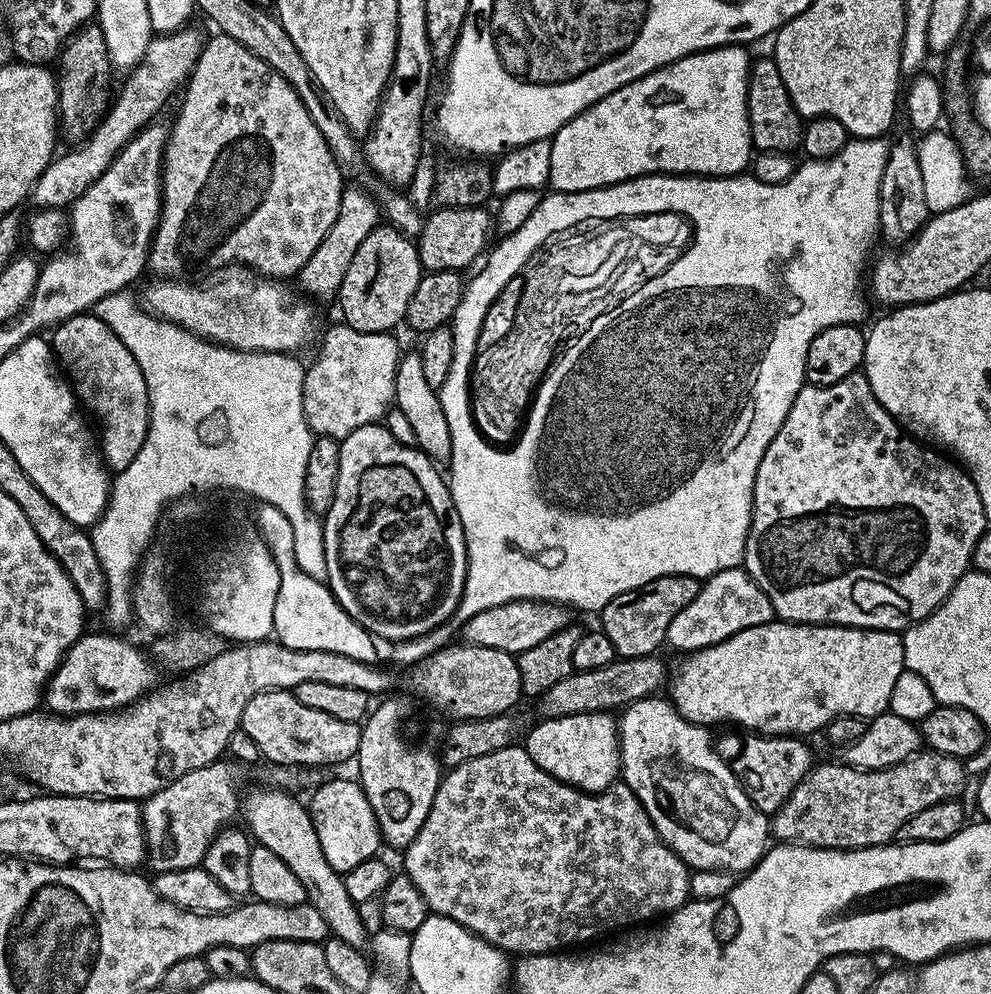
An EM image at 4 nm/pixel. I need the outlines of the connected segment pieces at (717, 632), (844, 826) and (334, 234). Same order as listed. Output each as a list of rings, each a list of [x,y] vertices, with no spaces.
[[[743,567],[727,568],[707,577],[700,592],[676,615],[675,623],[684,624],[684,640],[693,649],[717,644],[750,626],[771,624],[774,620],[770,598],[753,582]]]
[[[924,750],[911,762],[876,771],[861,771],[851,766],[840,769],[830,764],[817,763],[802,783],[788,797],[788,803],[770,820],[770,832],[780,842],[803,842],[817,848],[877,847],[897,839],[899,830],[910,818],[941,802],[952,802],[964,788],[963,759]]]
[[[352,186],[345,187],[330,230],[324,235],[314,254],[310,254],[308,261],[300,267],[298,281],[300,280],[300,286],[306,295],[313,296],[316,300],[328,300],[339,293],[342,278],[346,278],[346,270],[350,270],[354,250],[358,250],[358,246],[362,246],[362,238],[366,238],[366,234],[370,234],[381,223],[380,216],[382,220],[382,208],[376,205],[376,200],[370,193]]]

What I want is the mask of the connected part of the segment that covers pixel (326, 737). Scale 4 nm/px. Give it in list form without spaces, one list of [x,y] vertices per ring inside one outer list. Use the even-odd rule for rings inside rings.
[[[254,694],[246,706],[239,709],[239,727],[256,741],[259,753],[265,760],[273,760],[279,766],[299,764],[301,766],[323,766],[322,764],[344,764],[360,751],[363,727],[354,722],[342,722],[338,718],[330,718],[330,714],[322,714],[322,710],[310,710],[310,706],[302,706],[288,700],[275,700],[272,694]],[[280,716],[288,716],[292,725],[276,724]]]

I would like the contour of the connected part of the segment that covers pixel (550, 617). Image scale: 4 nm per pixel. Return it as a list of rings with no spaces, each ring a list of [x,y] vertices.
[[[551,600],[510,601],[468,618],[464,624],[463,639],[469,644],[519,654],[538,646],[538,642],[546,642],[546,638],[565,631],[569,627],[568,614],[568,605],[552,603]]]

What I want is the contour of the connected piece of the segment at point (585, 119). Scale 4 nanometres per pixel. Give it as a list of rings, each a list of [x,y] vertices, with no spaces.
[[[728,44],[724,48],[710,48],[707,52],[695,52],[668,64],[664,68],[655,68],[641,80],[630,82],[618,90],[614,90],[597,104],[591,104],[582,114],[575,116],[566,126],[557,130],[551,137],[552,149],[550,150],[550,174],[547,187],[552,192],[585,192],[591,188],[605,188],[607,184],[620,184],[634,176],[683,176],[685,178],[727,178],[739,176],[749,167],[754,156],[750,122],[748,121],[748,77],[752,70],[753,61],[748,60],[747,47],[738,44]]]

